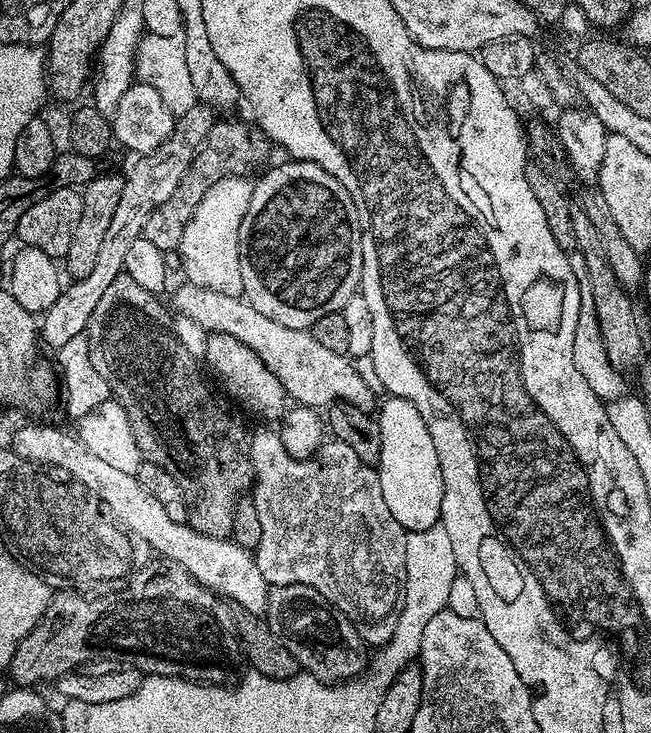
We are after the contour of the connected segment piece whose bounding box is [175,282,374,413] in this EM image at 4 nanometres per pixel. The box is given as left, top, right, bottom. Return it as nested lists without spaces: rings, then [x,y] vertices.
[[[181,283],[176,292],[176,312],[186,318],[194,318],[198,326],[202,326],[209,334],[225,332],[238,342],[242,342],[250,350],[262,358],[265,366],[282,382],[285,393],[292,396],[297,405],[317,410],[327,409],[330,404],[349,404],[358,406],[363,412],[371,413],[374,393],[362,382],[355,363],[345,354],[334,354],[334,350],[322,346],[311,331],[303,328],[281,326],[266,318],[266,314],[258,314],[247,299],[240,296],[218,294],[218,290],[206,290],[197,284]]]

